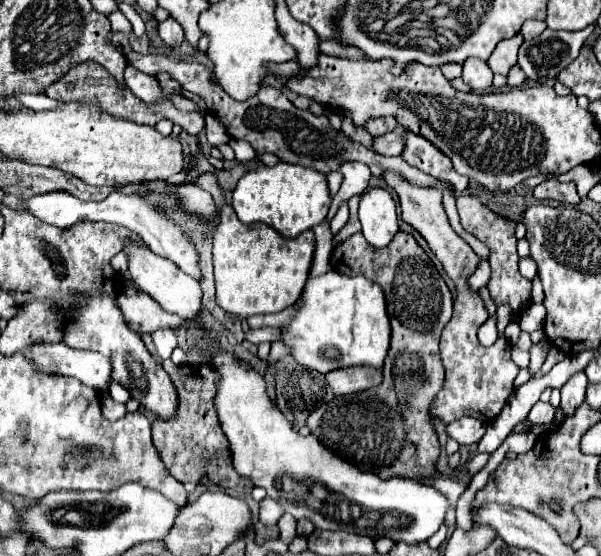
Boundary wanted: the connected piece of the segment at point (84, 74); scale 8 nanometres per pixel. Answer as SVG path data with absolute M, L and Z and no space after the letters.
M82 62L82 64L76 64L71 68L64 77L58 82L52 84L44 90L44 94L48 97L60 102L84 102L84 104L96 104L100 106L102 110L106 110L108 114L112 116L120 116L120 118L126 118L126 120L132 120L132 122L138 122L138 124L148 124L148 126L156 126L160 120L170 120L174 124L180 124L188 134L200 134L200 130L204 128L204 114L202 112L182 112L178 110L172 102L170 102L170 96L180 88L180 84L166 72L160 72L154 76L162 88L162 98L156 102L156 104L144 104L138 96L134 96L128 88L120 90L120 84L112 78L112 74L108 74L108 70L104 70L100 64L96 62Z

